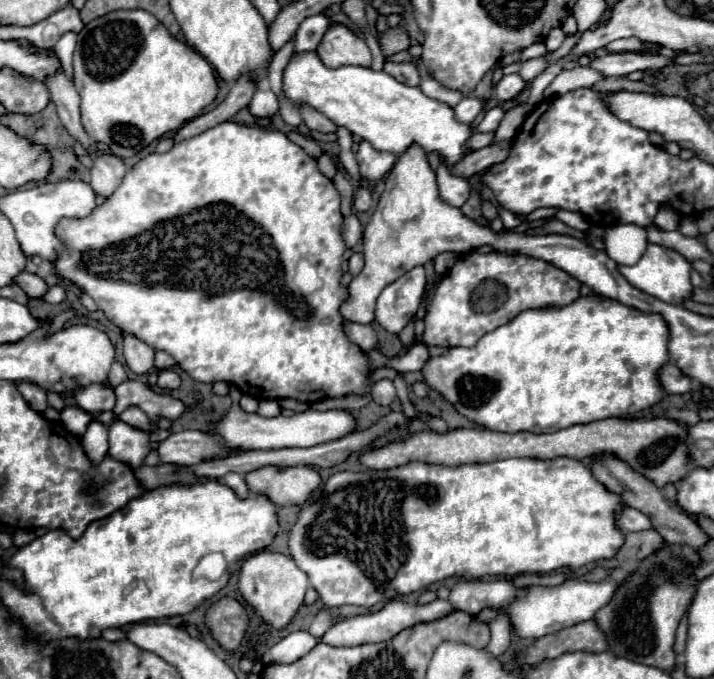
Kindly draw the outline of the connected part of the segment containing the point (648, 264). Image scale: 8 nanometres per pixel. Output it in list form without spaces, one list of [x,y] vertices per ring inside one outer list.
[[[649,244],[645,254],[641,256],[641,260],[633,266],[619,266],[619,272],[639,290],[643,290],[645,294],[651,294],[667,304],[681,304],[683,300],[691,298],[693,294],[693,286],[691,286],[691,280],[689,280],[689,274],[691,274],[691,264],[681,256],[677,254],[675,250],[671,248],[665,248],[665,246],[659,246],[659,244]]]

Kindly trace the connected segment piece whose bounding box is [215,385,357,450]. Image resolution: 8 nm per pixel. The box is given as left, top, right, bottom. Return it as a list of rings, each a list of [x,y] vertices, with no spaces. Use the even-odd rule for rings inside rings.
[[[231,386],[229,395],[233,398],[233,406],[223,416],[223,420],[215,424],[215,432],[225,438],[229,448],[237,448],[237,450],[273,450],[273,448],[293,448],[293,446],[305,448],[305,446],[317,446],[323,442],[339,440],[357,428],[355,416],[345,410],[319,412],[319,410],[307,408],[293,416],[279,414],[275,418],[263,418],[259,414],[247,414],[239,408],[242,392],[239,392],[235,386]]]

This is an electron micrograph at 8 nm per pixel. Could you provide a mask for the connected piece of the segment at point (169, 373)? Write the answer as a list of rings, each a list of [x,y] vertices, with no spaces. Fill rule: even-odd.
[[[161,370],[161,372],[159,372],[159,382],[157,382],[157,386],[159,386],[161,390],[177,390],[179,384],[181,384],[181,378],[179,378],[177,372],[173,372],[173,370]]]

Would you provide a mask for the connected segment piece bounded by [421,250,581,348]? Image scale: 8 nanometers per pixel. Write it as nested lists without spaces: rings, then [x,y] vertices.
[[[467,252],[441,278],[431,308],[425,316],[423,344],[427,346],[475,346],[477,340],[513,320],[519,312],[543,306],[565,306],[579,298],[581,284],[549,262],[529,256],[505,256],[501,252]]]

